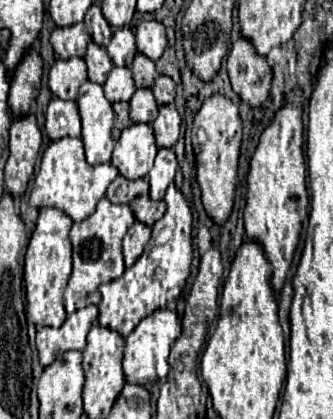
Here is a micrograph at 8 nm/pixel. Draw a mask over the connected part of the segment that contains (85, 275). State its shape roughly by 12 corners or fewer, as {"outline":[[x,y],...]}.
{"outline":[[99,200],[73,224],[67,314],[99,304],[99,284],[125,266],[121,240],[133,222],[127,204]]}

